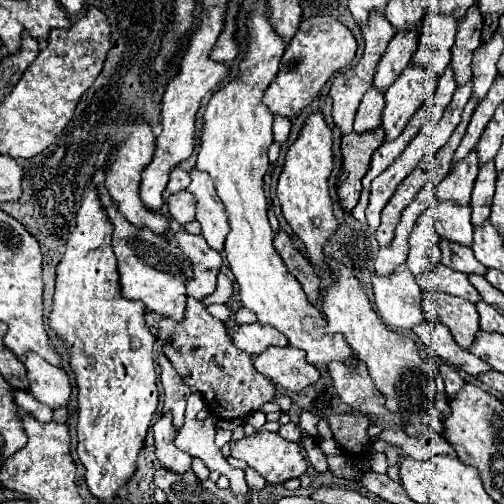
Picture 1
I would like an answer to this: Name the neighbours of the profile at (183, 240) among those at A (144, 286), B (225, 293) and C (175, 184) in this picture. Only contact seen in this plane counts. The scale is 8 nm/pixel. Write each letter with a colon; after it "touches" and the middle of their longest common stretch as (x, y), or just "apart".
A: touches (188, 264)
B: touches (217, 286)
C: apart

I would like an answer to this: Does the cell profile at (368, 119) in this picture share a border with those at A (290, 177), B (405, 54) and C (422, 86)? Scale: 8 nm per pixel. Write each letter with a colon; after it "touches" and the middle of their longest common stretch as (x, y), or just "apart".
A: apart
B: touches (377, 89)
C: touches (382, 109)

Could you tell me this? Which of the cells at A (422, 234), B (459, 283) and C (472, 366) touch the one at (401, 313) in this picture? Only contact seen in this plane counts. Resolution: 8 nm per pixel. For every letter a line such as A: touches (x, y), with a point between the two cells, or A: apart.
A: touches (410, 269)
B: touches (418, 283)
C: touches (417, 325)

